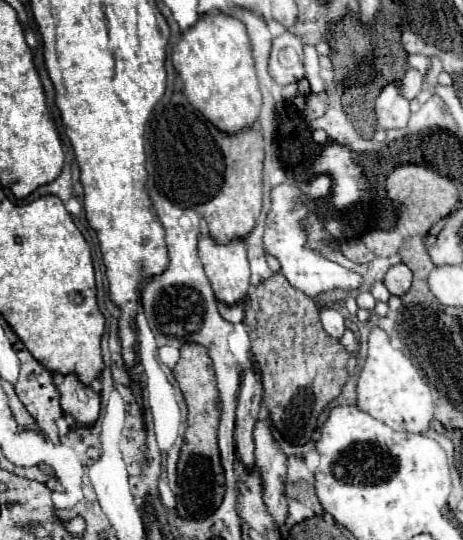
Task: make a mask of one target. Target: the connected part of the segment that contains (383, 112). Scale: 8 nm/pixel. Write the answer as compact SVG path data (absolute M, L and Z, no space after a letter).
M400 82L384 86L376 98L376 120L382 128L404 128L410 118L410 102L400 94Z

